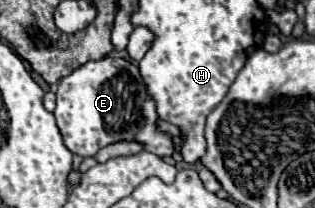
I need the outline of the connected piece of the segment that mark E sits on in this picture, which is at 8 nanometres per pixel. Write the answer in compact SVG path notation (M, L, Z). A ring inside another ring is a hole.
M102 57L74 69L58 83L56 125L70 153L94 157L102 147L120 141L138 141L146 151L158 157L172 157L172 135L158 129L156 101L146 89L136 63L122 57Z

